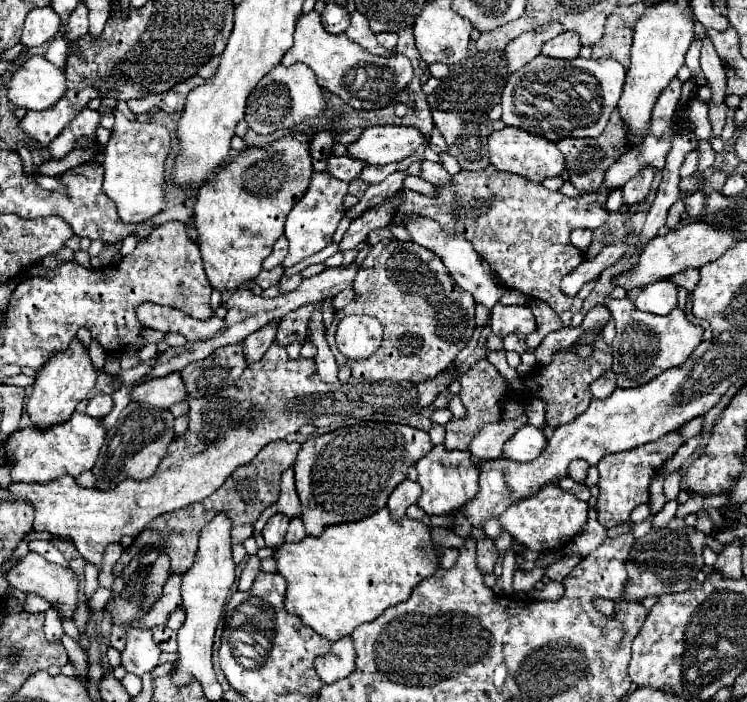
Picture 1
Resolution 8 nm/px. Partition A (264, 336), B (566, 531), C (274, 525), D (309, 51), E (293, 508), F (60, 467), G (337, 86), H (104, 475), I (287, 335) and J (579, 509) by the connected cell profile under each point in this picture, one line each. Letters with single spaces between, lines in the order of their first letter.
A
B J
C
D G
E
F
H
I

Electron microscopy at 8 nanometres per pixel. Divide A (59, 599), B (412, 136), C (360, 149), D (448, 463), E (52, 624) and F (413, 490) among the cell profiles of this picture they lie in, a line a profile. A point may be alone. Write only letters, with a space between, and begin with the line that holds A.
A
B C
D
E
F

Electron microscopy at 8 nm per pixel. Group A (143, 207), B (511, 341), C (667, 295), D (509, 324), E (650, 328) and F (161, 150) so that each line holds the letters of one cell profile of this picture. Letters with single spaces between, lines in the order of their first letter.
A F
B
C
D
E

